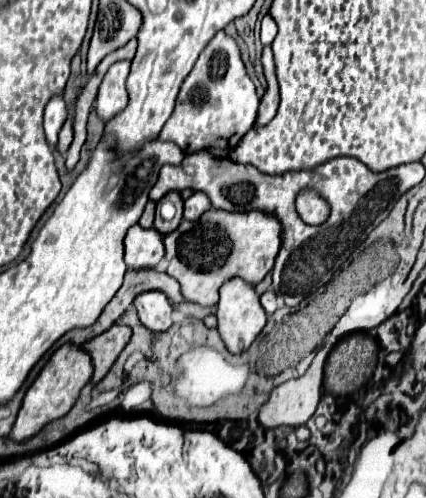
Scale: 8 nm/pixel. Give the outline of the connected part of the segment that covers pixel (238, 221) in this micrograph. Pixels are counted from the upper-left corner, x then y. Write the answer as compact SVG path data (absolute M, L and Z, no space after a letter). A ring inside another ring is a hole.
M211 208L199 224L183 220L175 232L163 238L163 242L165 258L169 262L167 274L181 284L183 298L201 306L215 306L219 300L219 288L225 280L241 276L245 282L257 284L265 278L281 248L281 226L275 216L261 210L225 212ZM191 230L199 230L197 242L193 238L193 244L189 244L187 250L179 248L181 238Z

